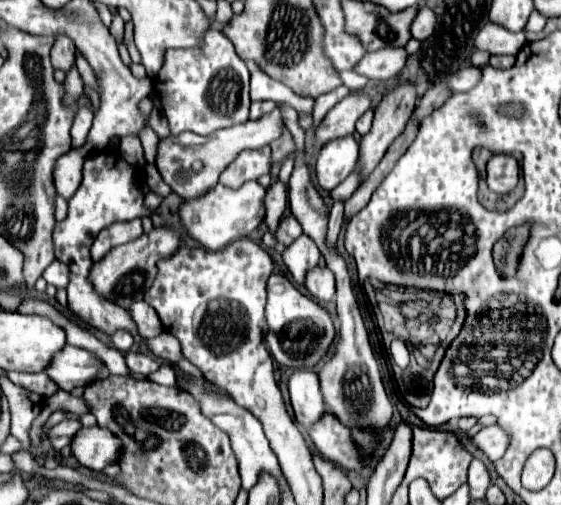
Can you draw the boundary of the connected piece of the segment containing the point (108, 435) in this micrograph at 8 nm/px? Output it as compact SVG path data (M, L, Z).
M82 428L72 444L72 456L86 468L102 472L110 464L118 464L122 456L122 440L106 428Z

